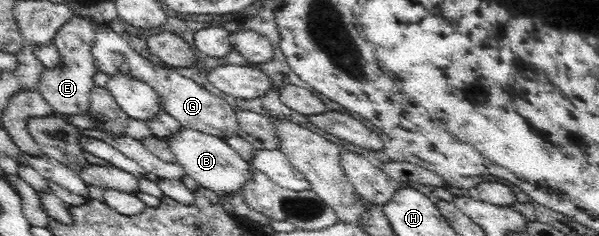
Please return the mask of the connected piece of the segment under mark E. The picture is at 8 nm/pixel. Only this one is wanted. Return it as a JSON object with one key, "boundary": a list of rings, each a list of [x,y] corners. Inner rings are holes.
{"boundary":[[[72,17],[69,22],[58,28],[50,42],[60,56],[60,64],[56,67],[44,68],[35,90],[42,95],[54,113],[62,115],[84,114],[89,108],[88,90],[94,87],[93,74],[96,74],[94,58],[91,54],[95,38],[94,26],[84,18]]]}

